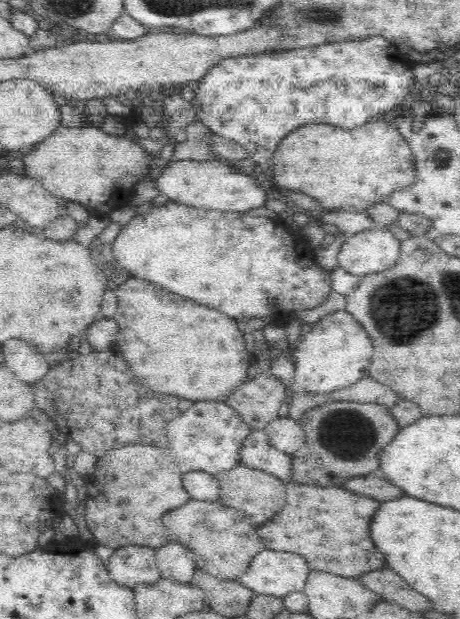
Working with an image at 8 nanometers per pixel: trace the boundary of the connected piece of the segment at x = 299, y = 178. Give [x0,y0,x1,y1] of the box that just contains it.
[269,118,415,212]

